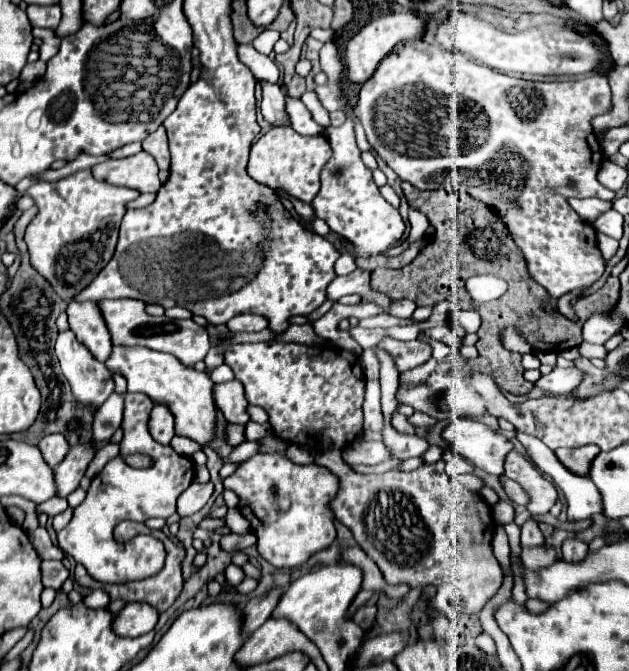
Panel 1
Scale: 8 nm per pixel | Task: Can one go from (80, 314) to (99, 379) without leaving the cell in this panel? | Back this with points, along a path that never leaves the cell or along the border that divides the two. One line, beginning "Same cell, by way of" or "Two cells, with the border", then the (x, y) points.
Two cells, with the border (69, 329), (76, 335), (76, 338), (82, 344), (84, 344), (84, 346), (88, 348), (88, 350), (100, 362), (105, 363)

